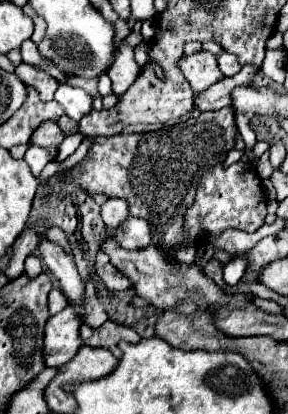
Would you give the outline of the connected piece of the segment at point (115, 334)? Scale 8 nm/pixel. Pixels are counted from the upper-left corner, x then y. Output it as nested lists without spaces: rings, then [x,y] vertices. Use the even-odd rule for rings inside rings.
[[[106,321],[102,327],[92,329],[88,325],[80,325],[80,337],[88,347],[102,347],[112,351],[114,357],[120,357],[122,351],[118,347],[118,341],[128,341],[128,343],[136,343],[140,339],[140,335],[132,329],[132,327],[124,327],[124,325],[116,325],[114,321]]]

